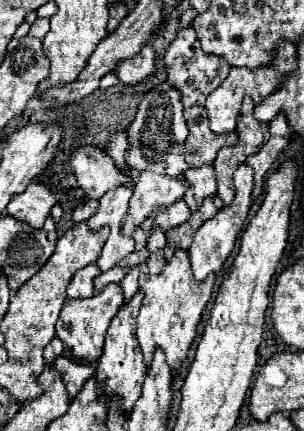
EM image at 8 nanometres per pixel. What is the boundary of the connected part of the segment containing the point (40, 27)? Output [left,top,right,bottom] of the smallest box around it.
[29,18,49,38]

